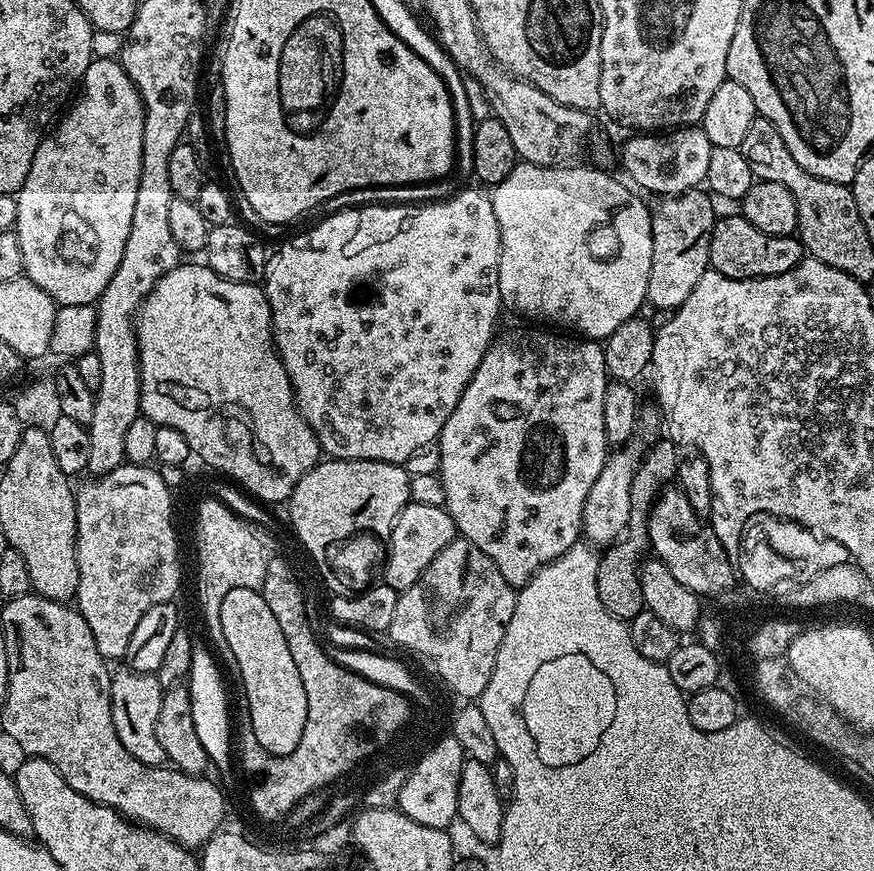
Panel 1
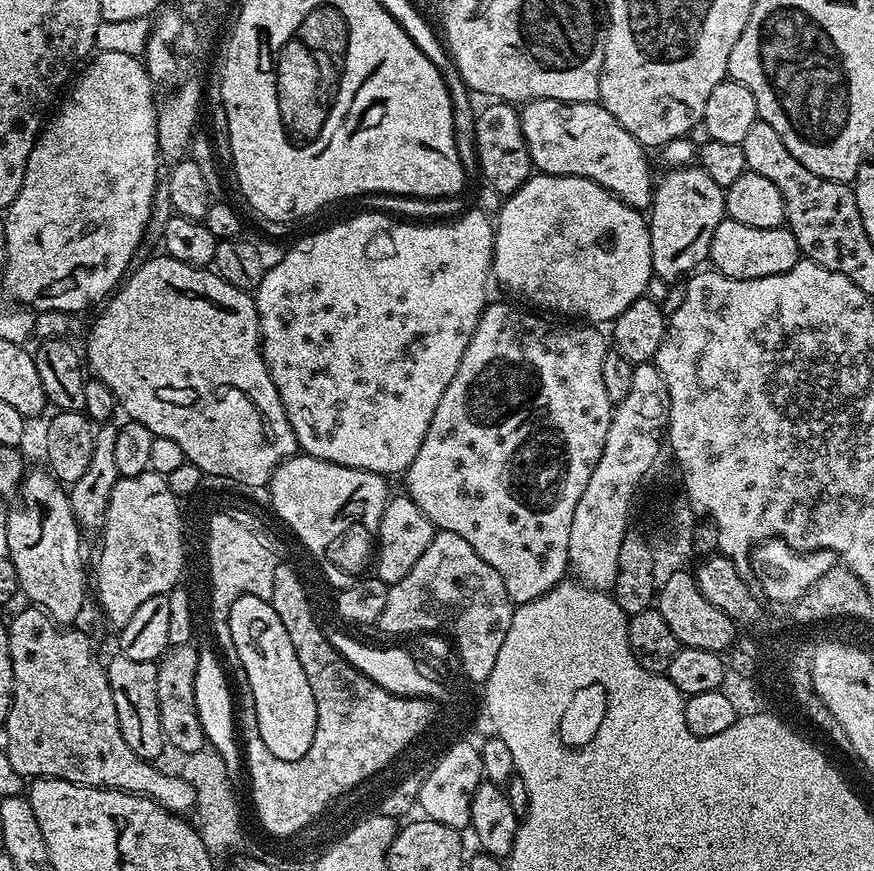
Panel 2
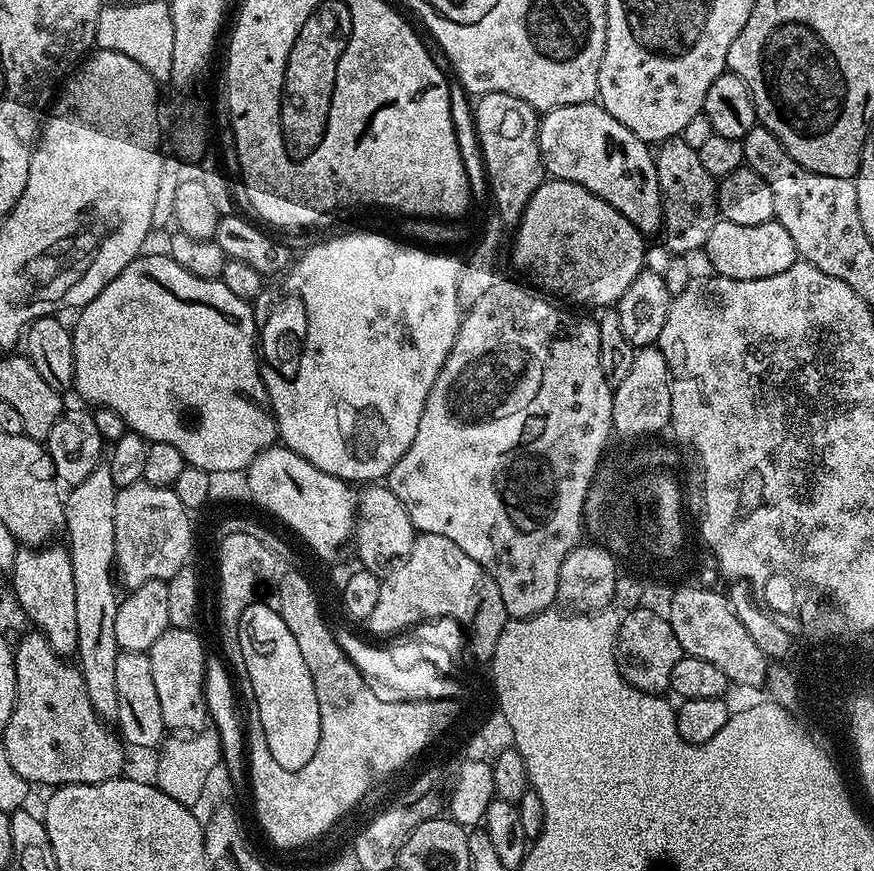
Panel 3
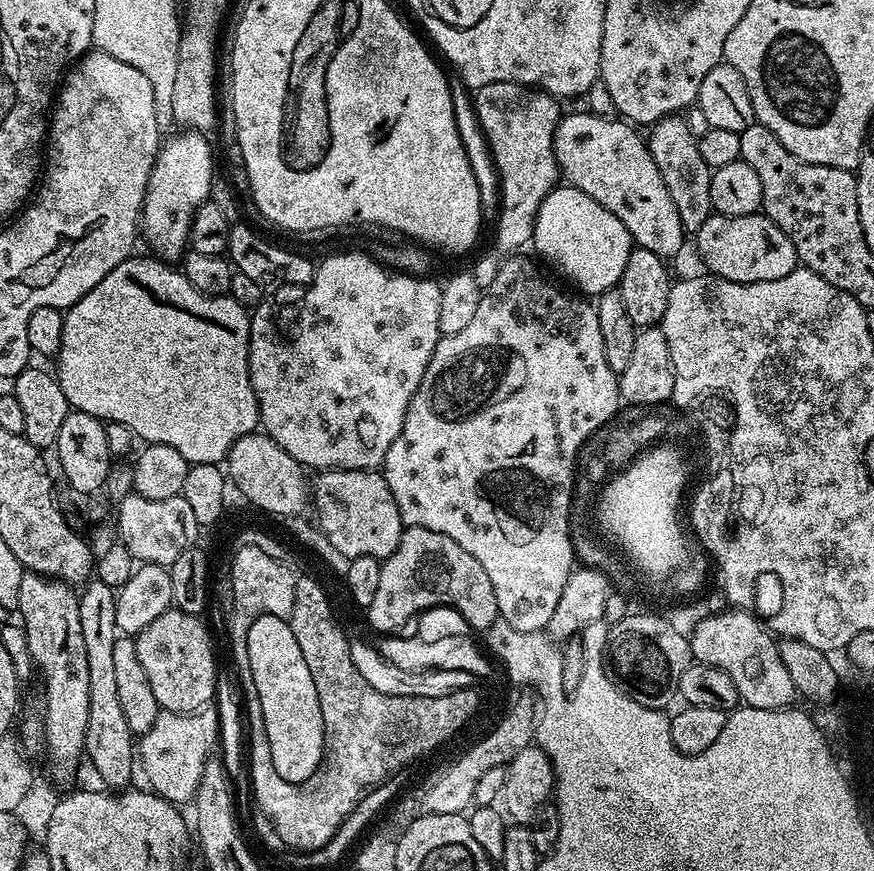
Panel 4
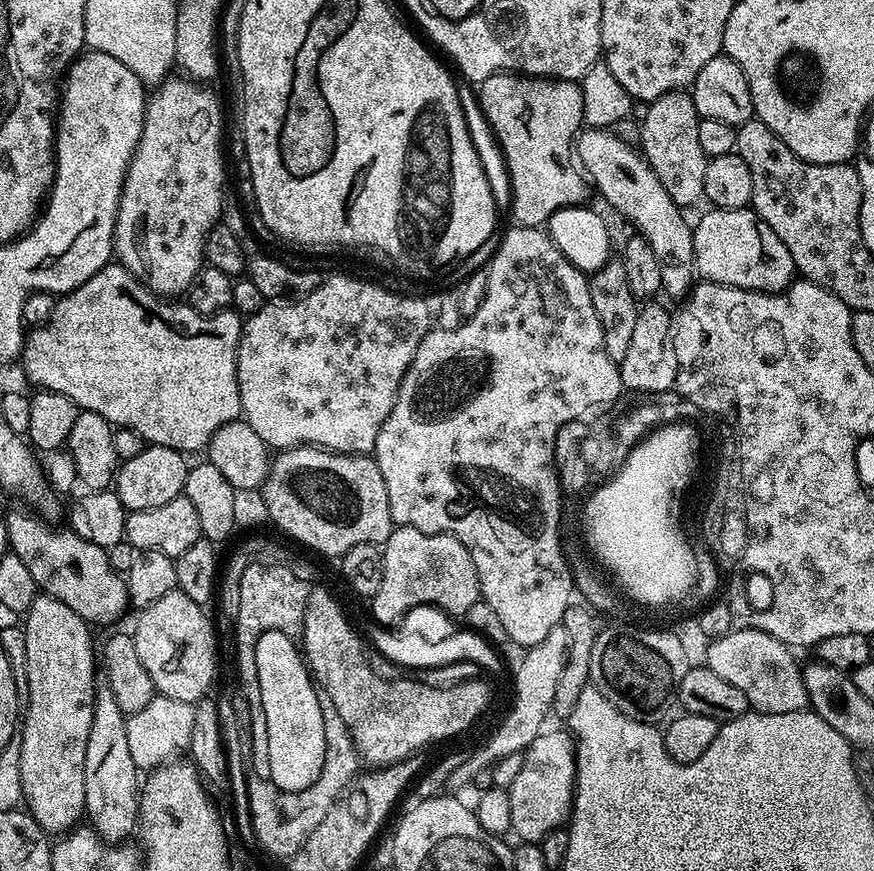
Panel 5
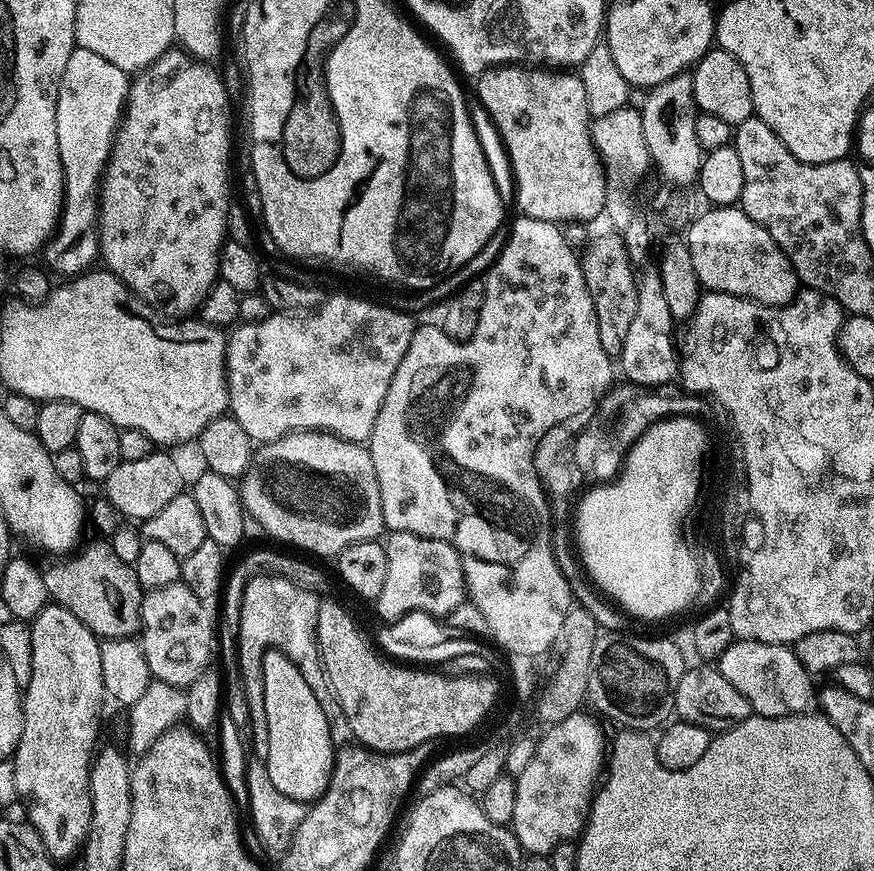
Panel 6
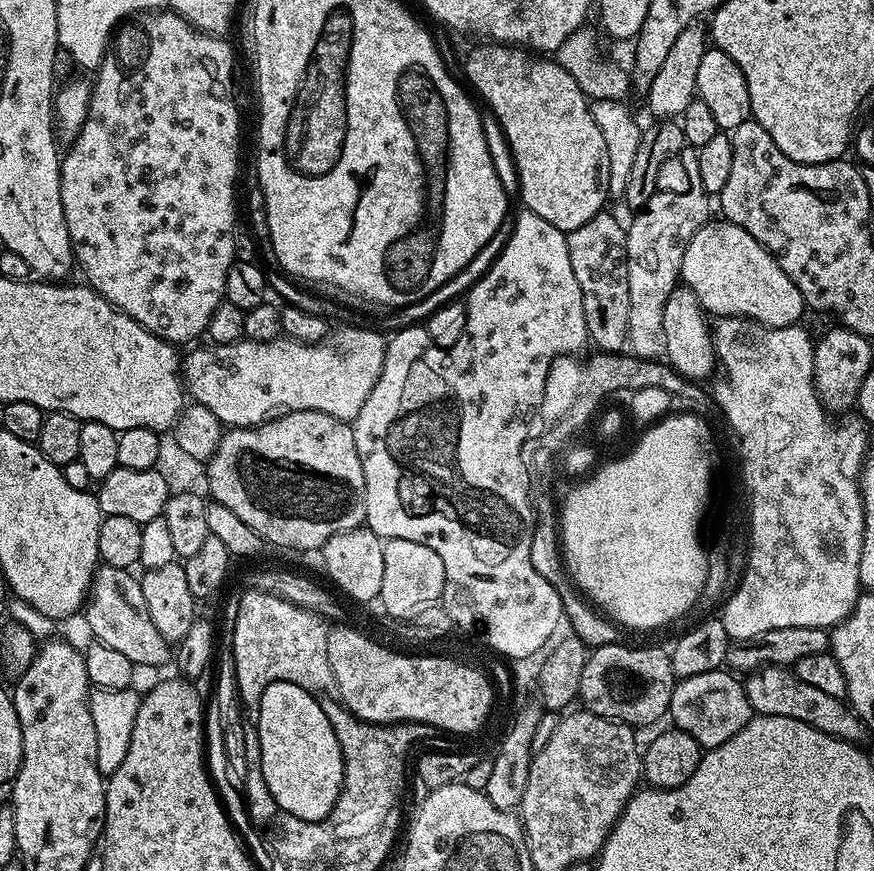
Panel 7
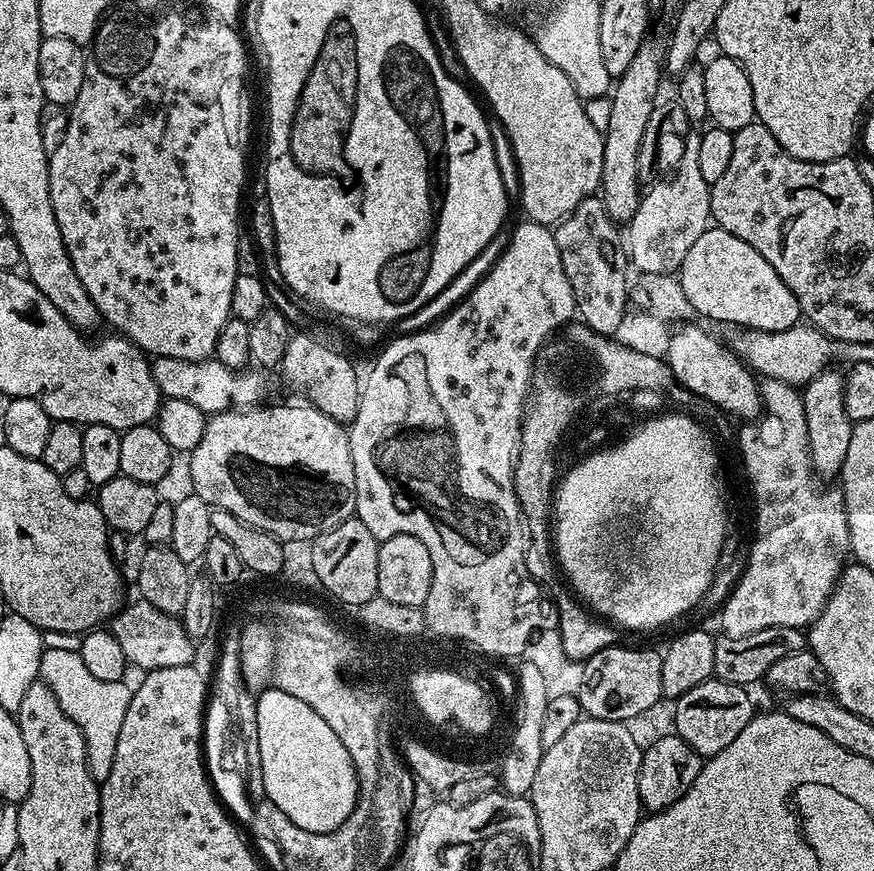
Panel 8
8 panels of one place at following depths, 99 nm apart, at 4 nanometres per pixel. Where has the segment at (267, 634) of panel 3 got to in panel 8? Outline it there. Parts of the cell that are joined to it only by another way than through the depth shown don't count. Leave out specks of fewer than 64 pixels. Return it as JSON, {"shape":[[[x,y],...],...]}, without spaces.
{"shape":[[[275,686],[265,687],[257,695],[256,706],[264,796],[302,830],[310,830],[314,834],[338,830],[357,811],[356,796],[361,795],[358,773],[354,762],[350,762],[350,754],[346,754],[346,746],[342,746],[342,738],[338,738],[338,734],[334,734],[324,719],[306,706],[306,702]]]}

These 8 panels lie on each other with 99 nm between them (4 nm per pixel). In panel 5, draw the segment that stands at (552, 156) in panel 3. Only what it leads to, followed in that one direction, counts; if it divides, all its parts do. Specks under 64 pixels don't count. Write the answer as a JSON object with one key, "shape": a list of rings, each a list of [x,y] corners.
{"shape":[[[585,127],[580,135],[576,137],[574,145],[574,156],[579,167],[586,173],[591,187],[596,188],[604,195],[604,200],[616,212],[621,212],[634,227],[637,228],[639,239],[645,240],[654,250],[654,255],[658,258],[658,270],[662,270],[662,292],[663,295],[677,296],[683,298],[692,291],[694,287],[694,242],[692,241],[693,225],[684,221],[685,213],[666,194],[666,186],[658,182],[658,174],[650,167],[647,160],[635,147],[631,148],[620,136],[615,136],[615,131],[603,128]]]}

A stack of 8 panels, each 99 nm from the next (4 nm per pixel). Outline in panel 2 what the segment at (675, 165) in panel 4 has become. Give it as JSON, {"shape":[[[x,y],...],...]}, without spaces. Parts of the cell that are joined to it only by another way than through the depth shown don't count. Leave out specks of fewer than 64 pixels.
{"shape":[[[685,166],[683,168],[674,168],[668,171],[665,171],[665,176],[655,181],[654,191],[652,194],[652,202],[650,205],[650,211],[647,213],[646,219],[648,221],[648,230],[650,234],[650,258],[652,259],[652,275],[657,281],[659,280],[680,280],[683,281],[685,277],[689,274],[695,273],[697,269],[701,267],[700,264],[709,259],[708,251],[710,250],[710,242],[714,238],[714,230],[718,230],[718,226],[726,218],[726,213],[724,210],[724,193],[725,189],[722,189],[718,186],[718,182],[713,182],[710,179],[710,174],[706,174],[698,166]]]}

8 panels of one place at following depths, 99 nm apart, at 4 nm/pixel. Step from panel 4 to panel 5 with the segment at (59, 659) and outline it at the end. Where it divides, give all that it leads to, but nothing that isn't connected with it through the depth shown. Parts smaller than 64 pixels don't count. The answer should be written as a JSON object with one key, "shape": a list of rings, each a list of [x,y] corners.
{"shape":[[[37,595],[23,617],[22,627],[26,638],[28,679],[28,705],[23,709],[22,727],[18,732],[21,738],[23,803],[45,832],[63,834],[77,827],[85,815],[84,763],[86,738],[90,738],[90,722],[94,722],[94,698],[98,687],[94,672],[98,670],[98,652],[92,649],[93,629],[90,625],[81,616],[74,614],[66,602],[58,602],[58,598],[53,596]]]}

